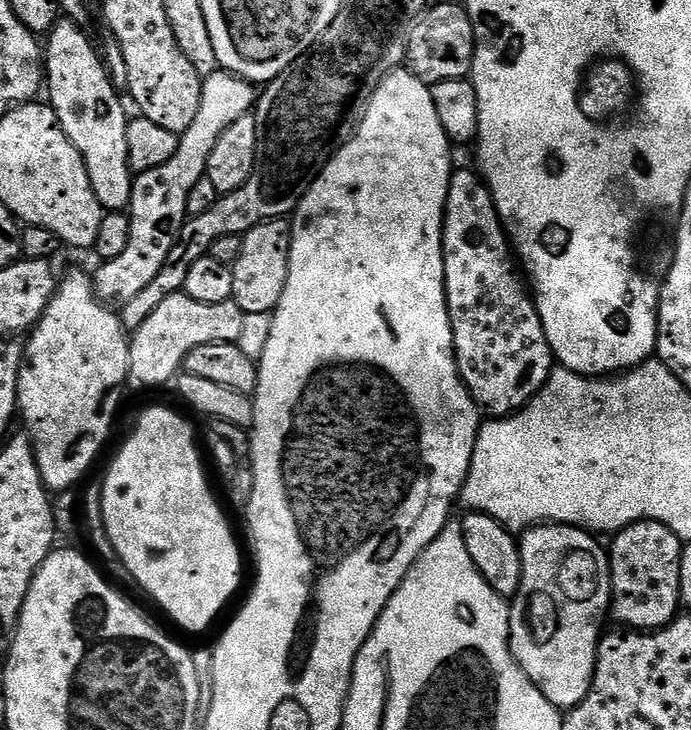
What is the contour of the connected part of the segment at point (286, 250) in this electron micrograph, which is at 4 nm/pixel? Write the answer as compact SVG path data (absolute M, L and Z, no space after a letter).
M287 219L267 220L254 226L242 236L242 254L230 266L234 274L232 299L244 312L266 314L275 312L286 290L290 270L290 242L292 226Z

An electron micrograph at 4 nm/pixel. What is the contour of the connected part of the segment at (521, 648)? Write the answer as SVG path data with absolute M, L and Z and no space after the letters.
M541 522L534 528L529 528L519 537L520 557L522 558L522 582L520 589L510 600L510 638L508 645L512 648L512 657L518 662L520 669L528 675L530 682L542 690L542 694L550 703L561 710L577 708L586 698L586 694L592 685L594 670L596 669L596 651L600 645L604 619L607 621L612 606L612 565L609 553L599 545L597 537L593 533L575 525L563 522Z

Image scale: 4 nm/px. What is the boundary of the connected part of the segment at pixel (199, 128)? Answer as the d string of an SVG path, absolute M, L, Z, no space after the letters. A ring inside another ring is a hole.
M217 70L209 76L203 77L200 85L198 115L194 117L190 130L186 130L180 136L180 145L174 158L170 158L170 162L166 162L154 170L139 173L135 177L130 205L130 242L126 242L126 250L122 250L122 254L118 254L118 258L103 261L99 265L101 268L94 272L96 297L103 304L123 306L126 302L130 302L130 298L137 296L146 285L154 282L154 278L158 278L158 270L162 270L162 266L167 264L168 256L172 252L176 238L180 235L180 229L184 227L184 221L188 216L186 198L190 198L190 190L194 190L196 183L205 179L208 159L214 146L218 146L218 138L222 138L222 134L226 134L226 130L230 126L234 126L234 122L238 122L238 118L249 115L253 111L257 99L257 89L249 81L234 75L233 72Z

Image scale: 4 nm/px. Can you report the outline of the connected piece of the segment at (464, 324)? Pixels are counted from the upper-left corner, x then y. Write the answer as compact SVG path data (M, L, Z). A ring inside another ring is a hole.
M473 169L453 171L448 183L444 207L444 293L448 299L456 365L469 394L485 413L493 412L493 417L503 418L519 412L544 388L554 367L554 357L533 293L518 267L492 195Z

